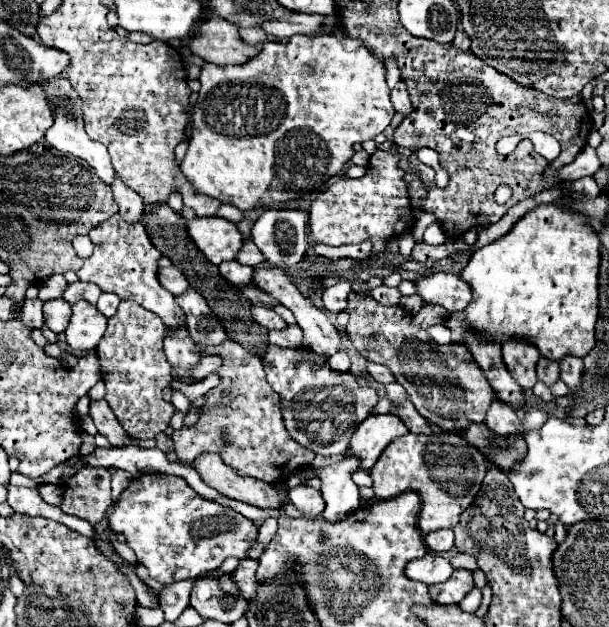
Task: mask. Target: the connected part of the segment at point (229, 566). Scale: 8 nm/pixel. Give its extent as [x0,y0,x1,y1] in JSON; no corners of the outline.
[200,557,239,577]

